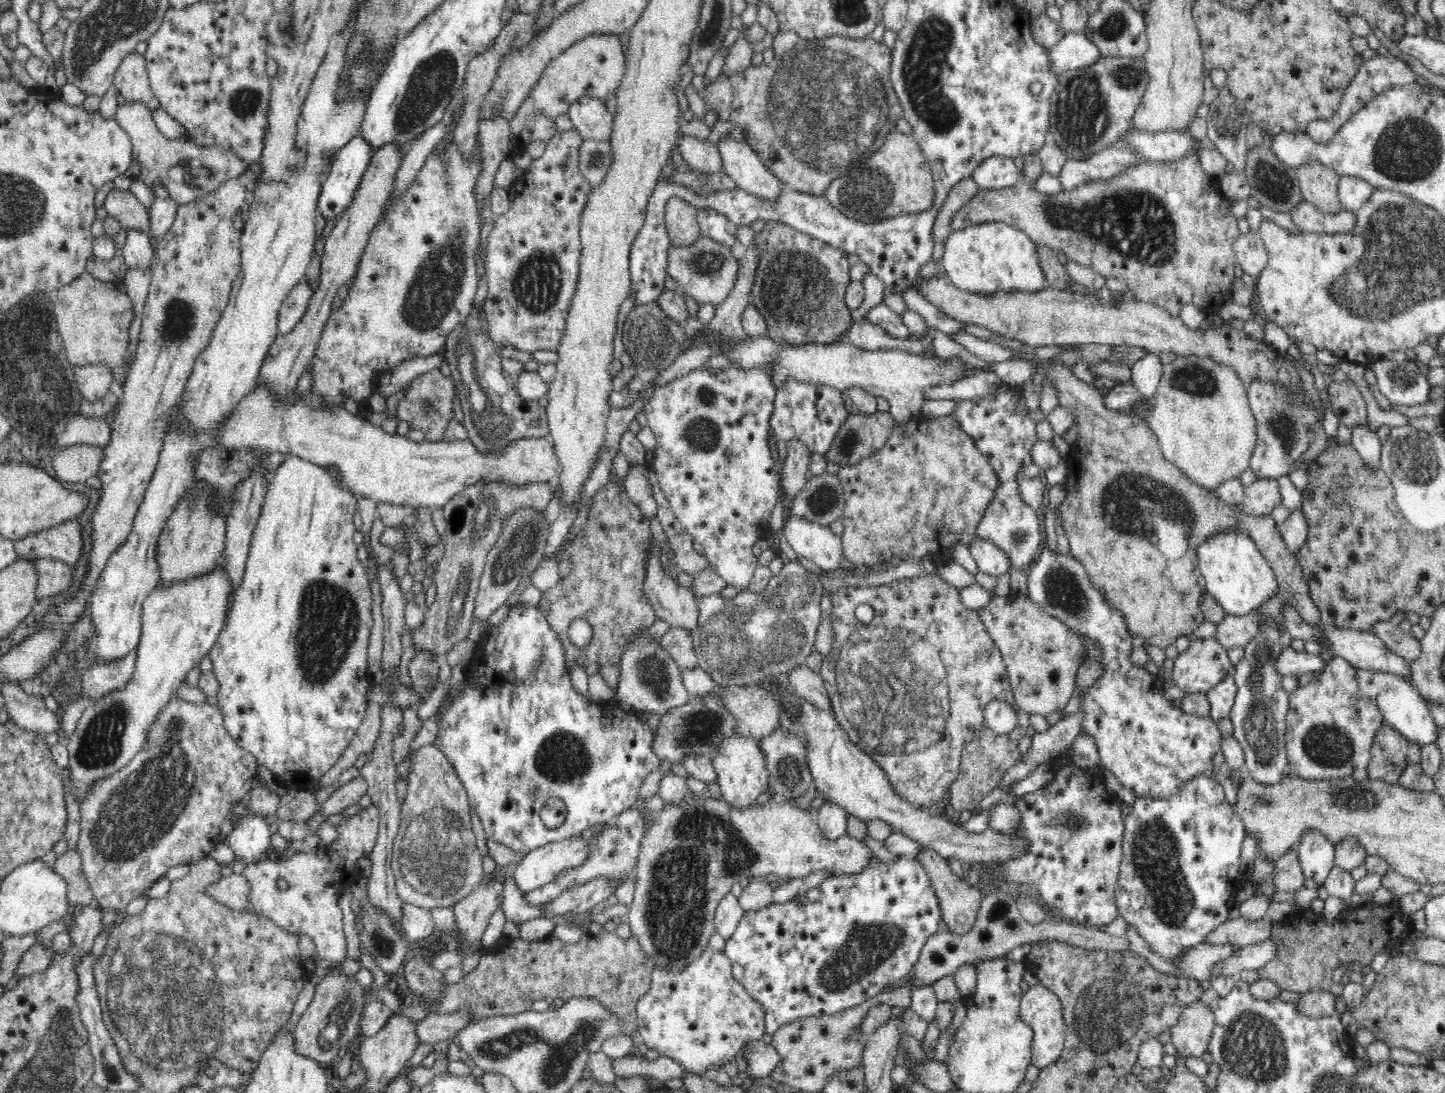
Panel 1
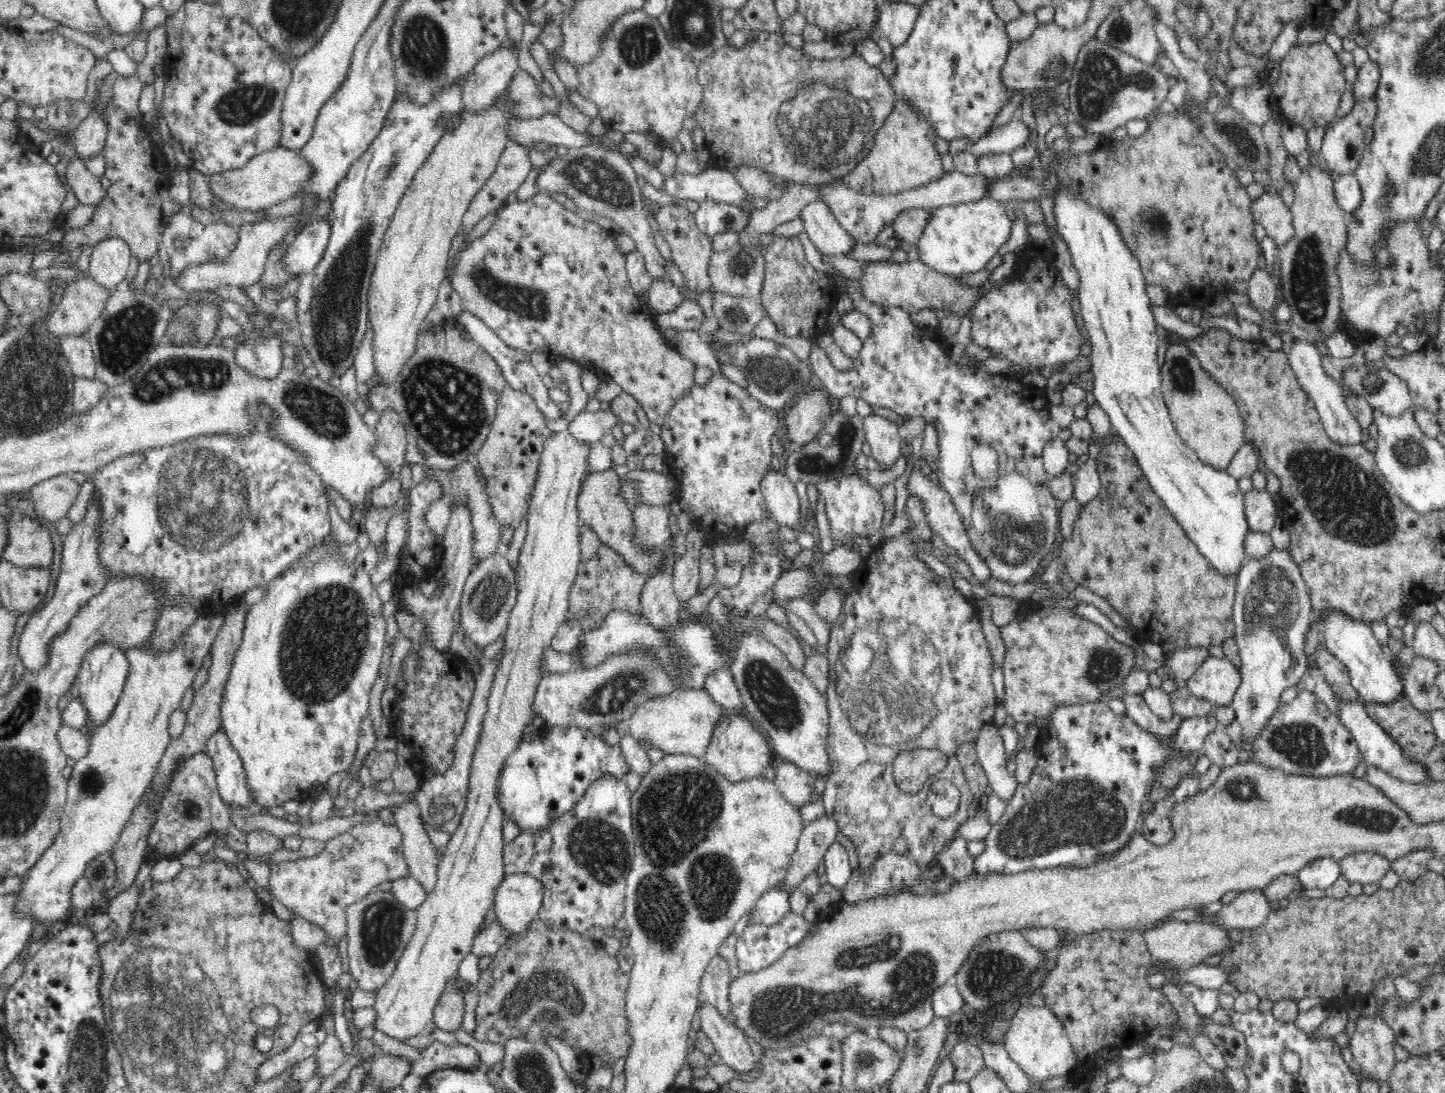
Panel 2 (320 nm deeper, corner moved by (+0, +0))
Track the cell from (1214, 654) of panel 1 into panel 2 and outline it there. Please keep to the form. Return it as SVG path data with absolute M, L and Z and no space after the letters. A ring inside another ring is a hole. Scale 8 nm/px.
M1206 657L1198 670L1187 680L1190 692L1214 705L1230 707L1235 692L1239 689L1241 676L1232 661L1222 658Z

